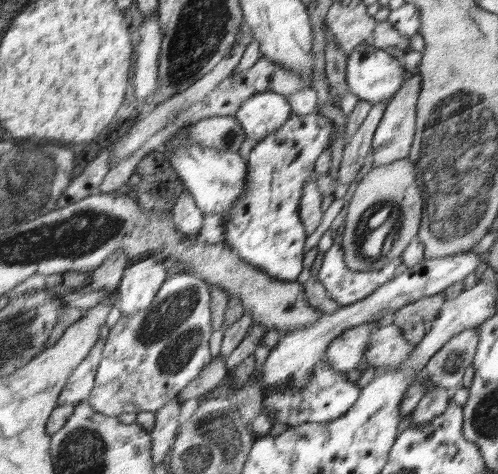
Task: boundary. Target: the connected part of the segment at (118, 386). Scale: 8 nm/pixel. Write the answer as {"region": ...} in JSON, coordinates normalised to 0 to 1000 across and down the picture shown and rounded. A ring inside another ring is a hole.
{"region":[[[390,574],[349,578],[329,597],[325,612],[301,650],[271,665],[249,665],[225,692],[199,776],[193,819],[177,844],[197,867],[217,878],[249,869],[317,869],[359,831],[384,816],[424,772],[432,751],[424,736],[424,713],[432,705],[430,658],[426,650],[424,597]]]}

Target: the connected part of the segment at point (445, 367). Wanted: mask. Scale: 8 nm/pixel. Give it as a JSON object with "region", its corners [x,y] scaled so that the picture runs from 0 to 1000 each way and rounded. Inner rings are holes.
{"region":[[[956,694],[924,700],[867,751],[845,781],[847,789],[863,793],[876,814],[896,819],[902,833],[912,835],[928,812],[936,776],[950,768],[960,719]]]}

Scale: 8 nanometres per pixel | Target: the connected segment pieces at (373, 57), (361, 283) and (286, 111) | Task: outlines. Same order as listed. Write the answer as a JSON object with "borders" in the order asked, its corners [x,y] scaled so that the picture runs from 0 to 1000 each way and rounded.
{"borders":[[[[725,91],[697,120],[695,173],[699,194],[747,222],[783,213],[815,173],[815,146],[803,124],[743,93]]],[[[671,519],[667,536],[655,540],[637,580],[637,593],[651,601],[659,629],[695,646],[743,624],[791,586],[791,570],[807,555],[807,542],[785,549],[763,570],[711,574],[695,559],[691,525]]],[[[538,192],[506,203],[478,236],[476,249],[490,266],[500,297],[514,304],[570,268],[584,236],[582,215],[574,215],[570,203]]]]}

